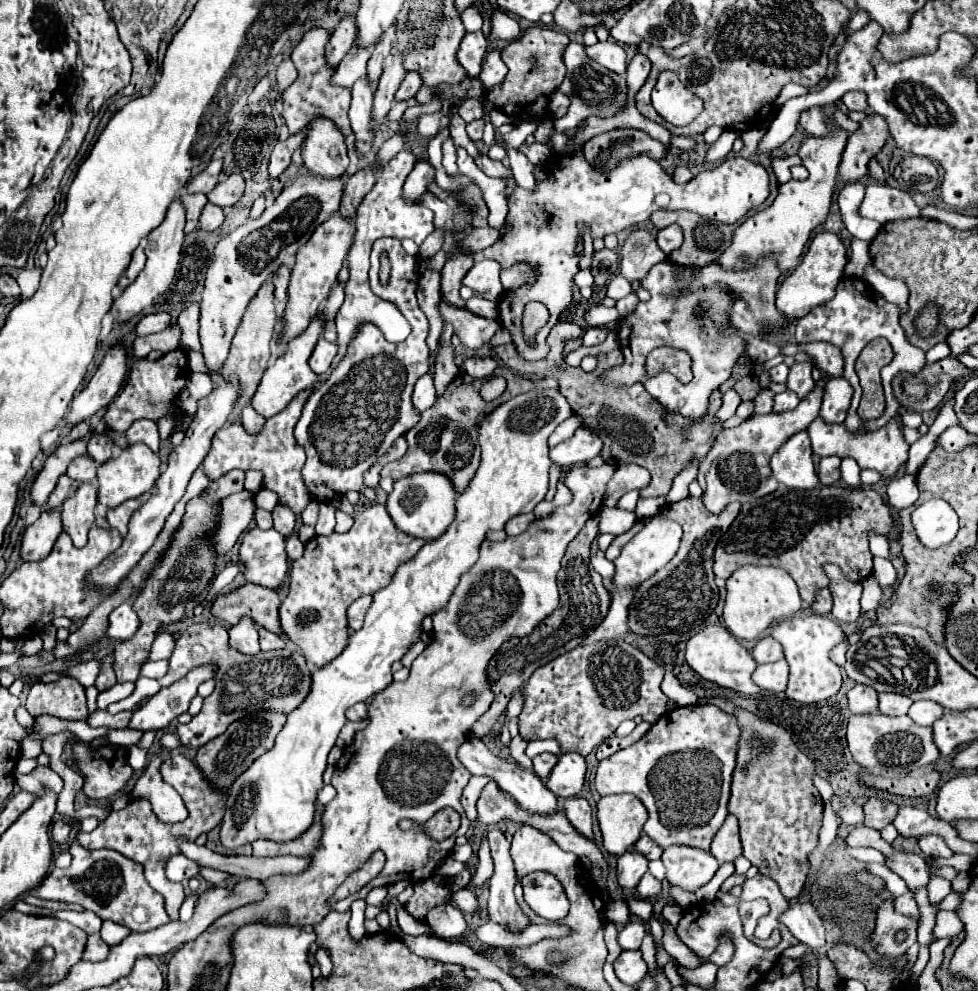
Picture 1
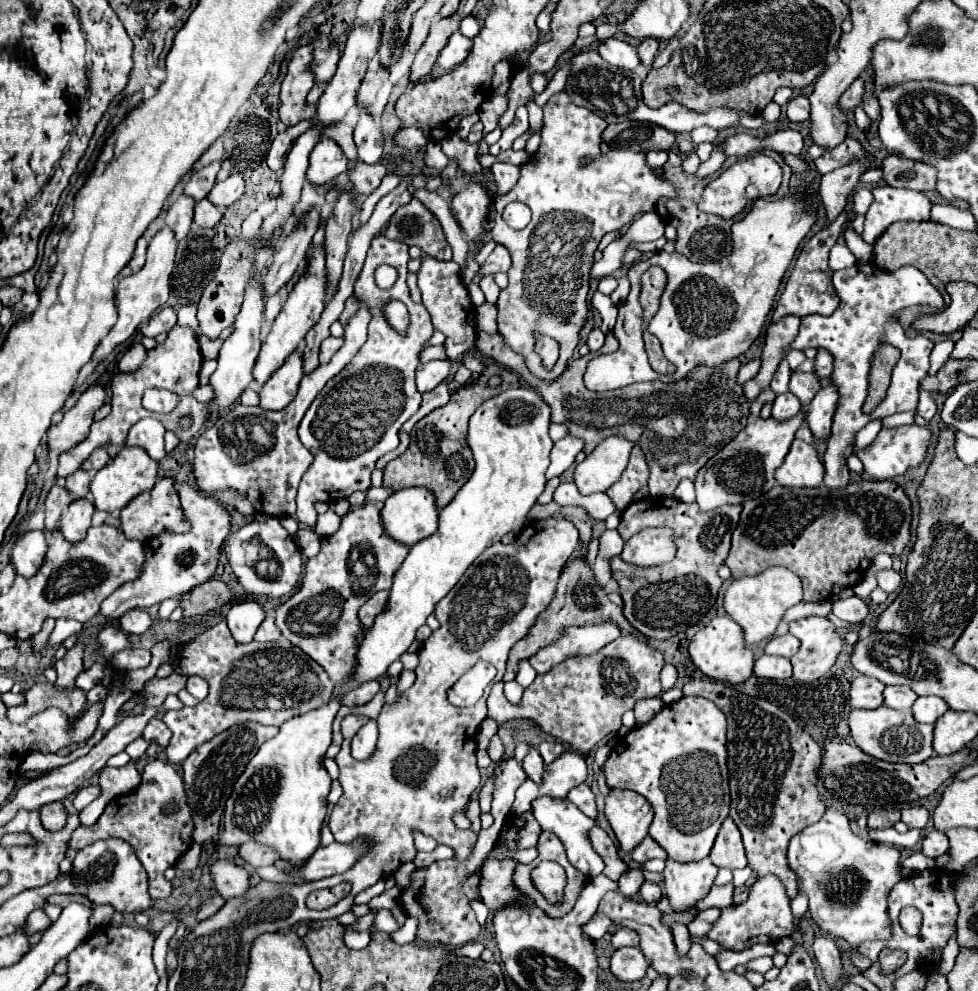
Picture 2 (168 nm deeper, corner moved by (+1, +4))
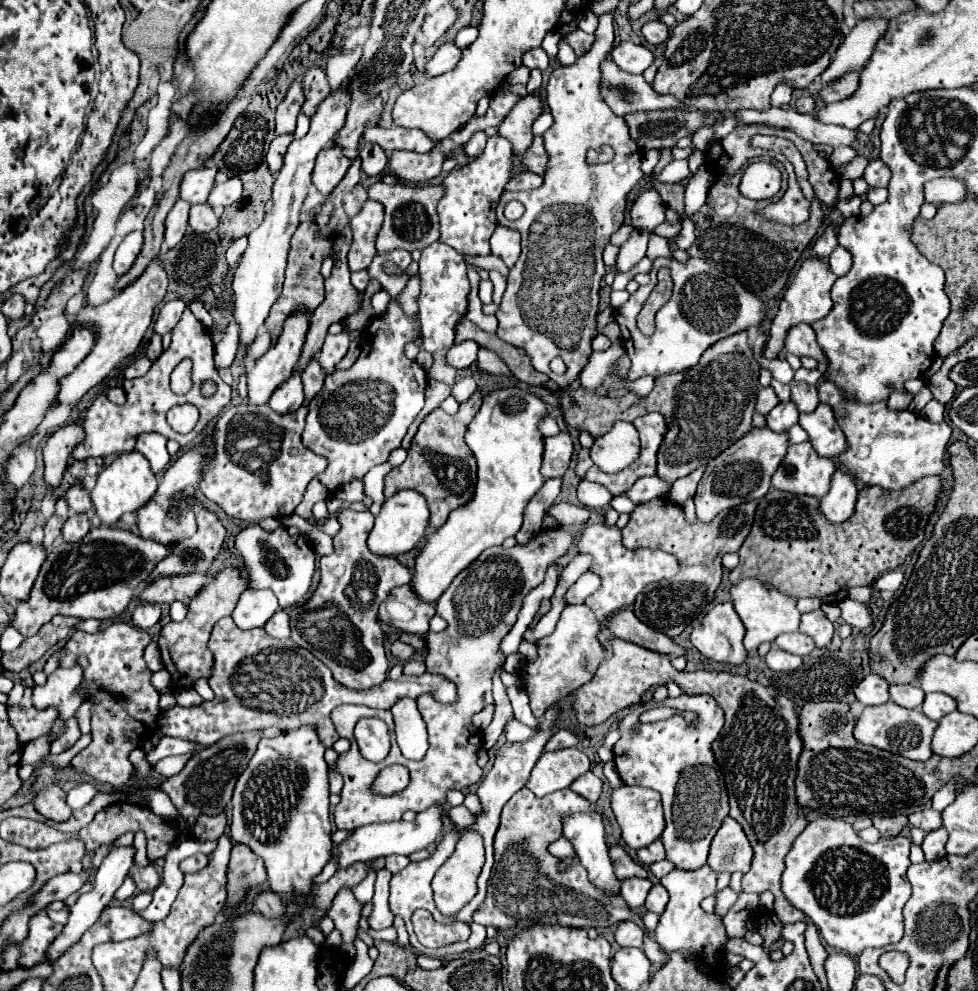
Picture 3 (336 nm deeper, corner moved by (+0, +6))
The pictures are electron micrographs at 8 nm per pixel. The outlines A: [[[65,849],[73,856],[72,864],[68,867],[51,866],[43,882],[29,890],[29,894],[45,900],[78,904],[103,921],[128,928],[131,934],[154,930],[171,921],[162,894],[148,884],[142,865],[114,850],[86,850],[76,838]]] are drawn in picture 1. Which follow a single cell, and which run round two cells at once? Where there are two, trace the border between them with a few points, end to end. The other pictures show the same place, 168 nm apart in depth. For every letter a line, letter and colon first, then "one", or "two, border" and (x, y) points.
A: one

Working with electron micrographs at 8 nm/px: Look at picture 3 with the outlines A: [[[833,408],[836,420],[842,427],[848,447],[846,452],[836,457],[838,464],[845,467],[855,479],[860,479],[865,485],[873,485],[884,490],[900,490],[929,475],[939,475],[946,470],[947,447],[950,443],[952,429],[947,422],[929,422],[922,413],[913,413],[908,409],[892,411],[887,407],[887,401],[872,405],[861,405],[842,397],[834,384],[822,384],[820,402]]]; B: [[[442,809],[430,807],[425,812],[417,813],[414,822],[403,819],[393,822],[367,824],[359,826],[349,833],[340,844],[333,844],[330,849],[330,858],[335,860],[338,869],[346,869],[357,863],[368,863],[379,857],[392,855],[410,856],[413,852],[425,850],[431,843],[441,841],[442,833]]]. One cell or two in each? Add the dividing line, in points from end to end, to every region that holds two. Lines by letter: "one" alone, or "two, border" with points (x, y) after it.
A: one
B: one

